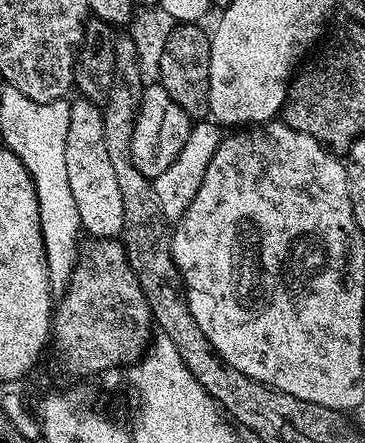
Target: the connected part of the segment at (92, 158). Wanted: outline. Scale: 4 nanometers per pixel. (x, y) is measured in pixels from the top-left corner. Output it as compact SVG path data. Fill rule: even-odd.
M83 99L73 100L70 104L70 127L66 127L66 176L70 179L70 192L74 195L74 203L78 203L78 215L80 216L80 228L85 234L89 233L92 239L116 239L124 232L124 220L122 219L122 191L118 191L118 179L114 176L114 167L110 163L110 155L106 152L106 139L104 138L104 114L101 106L94 101Z

